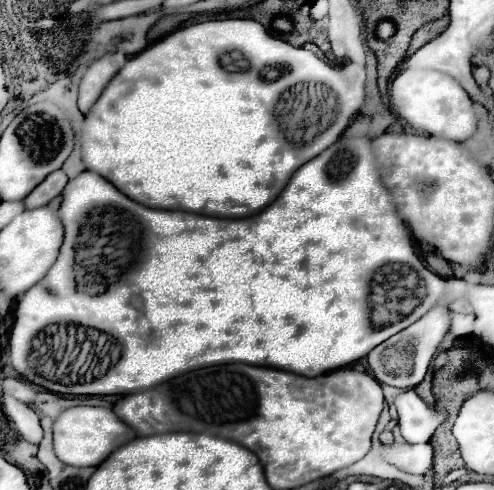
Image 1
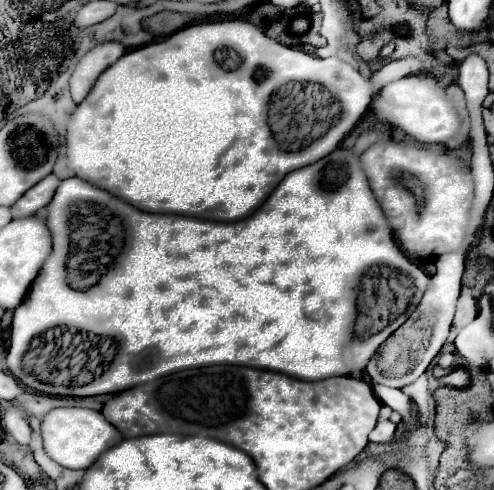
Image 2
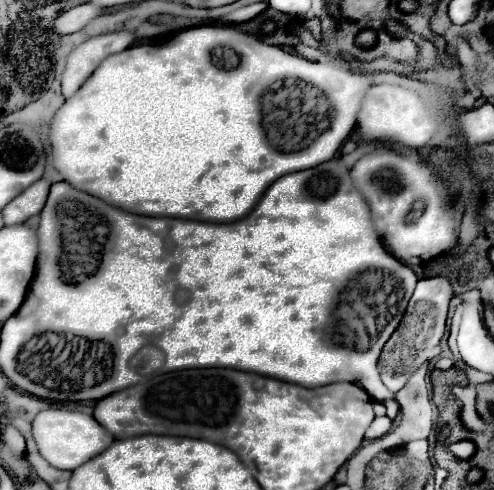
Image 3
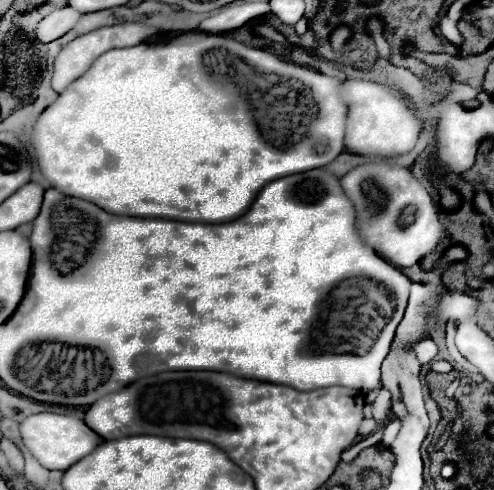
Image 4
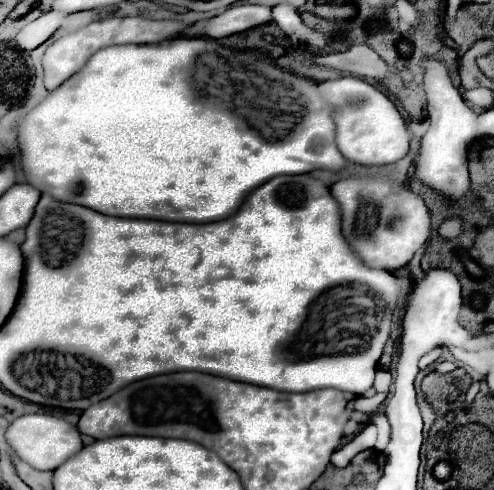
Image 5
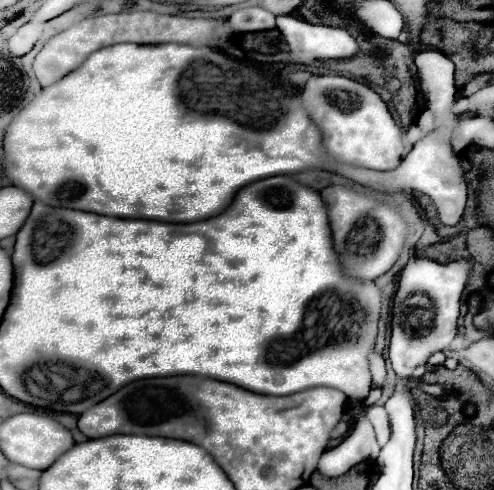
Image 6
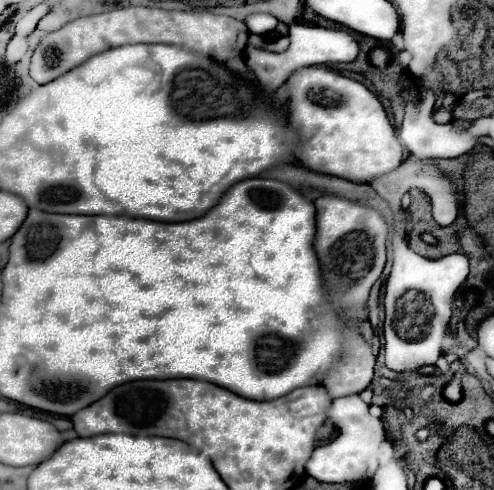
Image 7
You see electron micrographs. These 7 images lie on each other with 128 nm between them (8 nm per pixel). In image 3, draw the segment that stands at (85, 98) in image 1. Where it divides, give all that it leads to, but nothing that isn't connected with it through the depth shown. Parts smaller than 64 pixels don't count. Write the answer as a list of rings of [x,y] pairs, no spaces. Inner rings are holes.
[[[120,30],[94,36],[78,44],[66,58],[66,70],[62,74],[62,94],[70,98],[106,56],[122,52],[130,48],[134,42],[136,42],[134,32]]]

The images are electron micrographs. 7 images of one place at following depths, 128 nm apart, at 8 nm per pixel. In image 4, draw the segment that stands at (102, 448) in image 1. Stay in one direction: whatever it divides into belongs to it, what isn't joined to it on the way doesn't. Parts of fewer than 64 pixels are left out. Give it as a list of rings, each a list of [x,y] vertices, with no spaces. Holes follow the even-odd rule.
[[[52,412],[32,414],[24,418],[20,422],[20,436],[30,454],[48,470],[66,470],[70,468],[70,464],[76,464],[76,460],[88,456],[88,452],[92,452],[92,448],[100,444],[100,436],[96,436],[96,432],[92,432],[84,424],[84,420]]]

